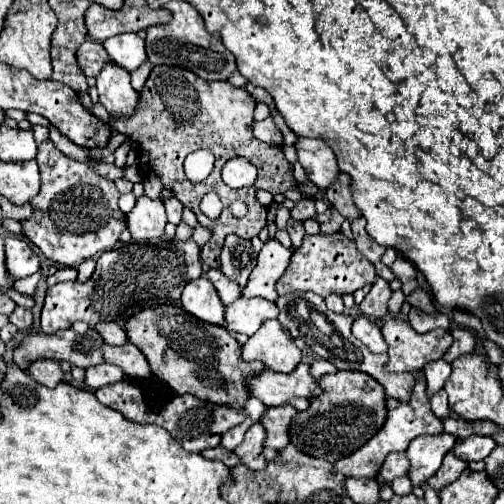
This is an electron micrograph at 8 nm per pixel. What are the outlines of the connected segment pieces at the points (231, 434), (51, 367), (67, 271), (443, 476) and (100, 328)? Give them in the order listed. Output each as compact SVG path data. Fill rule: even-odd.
M250 420L242 422L240 426L234 426L232 430L228 430L228 434L224 434L224 438L220 440L220 444L226 448L226 450L234 450L242 440L244 440L244 432L250 428Z
M36 360L28 368L28 374L48 388L56 388L64 380L64 372L60 368L60 362L56 360Z
M60 268L54 276L48 278L48 286L58 284L58 282L66 282L66 280L76 280L76 268Z
M448 452L448 454L444 456L444 462L442 462L440 470L438 470L426 484L428 484L430 488L434 488L436 492L440 492L442 486L456 482L456 478L460 478L460 474L462 474L464 468L466 468L466 462L458 460L452 452Z
M98 322L98 324L94 326L94 330L104 338L106 344L116 344L116 346L120 346L120 344L126 344L126 342L128 342L124 328L118 326L116 322Z

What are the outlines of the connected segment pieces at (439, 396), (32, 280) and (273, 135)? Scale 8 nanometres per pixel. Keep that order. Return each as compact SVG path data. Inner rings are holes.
M444 388L430 396L430 406L432 406L432 412L434 412L438 418L448 418L450 408L448 408L448 400L446 400L446 390L444 390Z
M36 272L36 274L28 276L28 278L16 280L16 284L14 284L14 290L16 290L16 292L20 292L20 294L24 294L24 296L34 296L34 290L36 290L36 284L38 284L38 280L40 280L40 272Z
M266 118L264 122L254 122L252 132L254 132L254 138L258 138L258 140L262 140L266 144L282 146L282 134L278 134L280 130L274 126L272 118Z

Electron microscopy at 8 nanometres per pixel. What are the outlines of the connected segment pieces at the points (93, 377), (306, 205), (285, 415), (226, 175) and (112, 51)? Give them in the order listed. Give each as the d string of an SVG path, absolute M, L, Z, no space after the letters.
M98 364L98 366L90 366L90 368L86 368L86 386L90 388L90 390L98 390L98 388L102 388L102 386L108 386L108 384L114 384L114 382L120 382L120 380L124 380L126 378L126 374L118 368L118 366L114 366L114 364Z
M302 198L300 202L294 204L294 208L290 208L290 218L294 218L294 220L308 220L314 214L316 214L314 200L308 200L308 198Z
M280 406L280 408L268 408L260 420L260 424L266 430L266 440L264 440L264 448L274 448L274 450L282 450L288 446L290 438L288 438L288 424L292 420L292 416L296 414L294 406Z
M232 158L222 168L222 180L230 188L246 188L256 182L256 168L246 158Z
M138 34L112 36L104 42L104 48L106 48L110 60L114 64L122 66L126 72L134 72L146 62L144 40L138 38Z

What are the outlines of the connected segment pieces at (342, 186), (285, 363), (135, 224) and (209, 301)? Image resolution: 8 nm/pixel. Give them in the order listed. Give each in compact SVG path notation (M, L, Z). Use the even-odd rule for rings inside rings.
M338 174L336 182L326 188L326 200L346 218L354 220L356 218L356 204L352 198L350 190L350 176L348 174Z
M266 320L242 346L244 360L260 360L274 372L290 372L300 364L302 352L278 320Z
M148 196L138 198L132 212L126 216L126 224L134 240L152 240L164 234L166 210L162 200L152 200Z
M196 278L184 286L182 292L182 306L194 314L198 320L210 322L210 324L222 324L224 322L224 304L220 302L220 296L212 282L208 278Z

